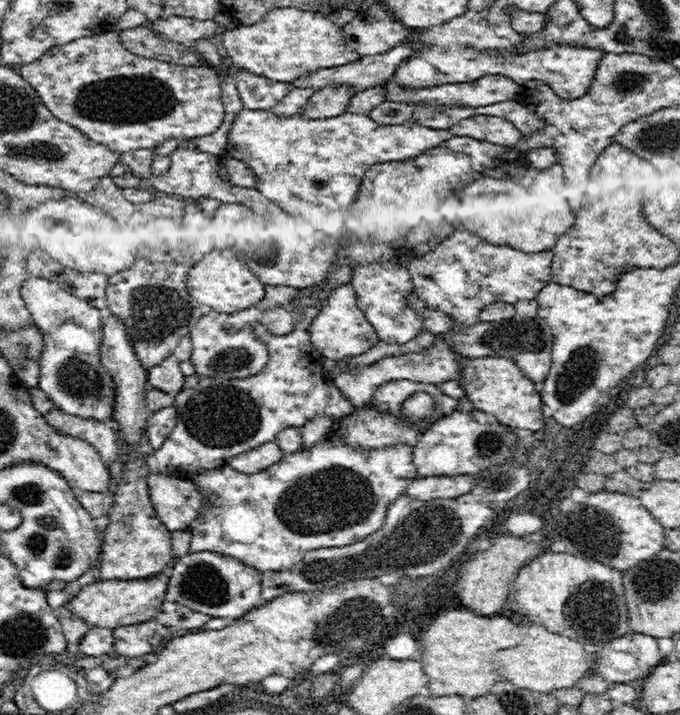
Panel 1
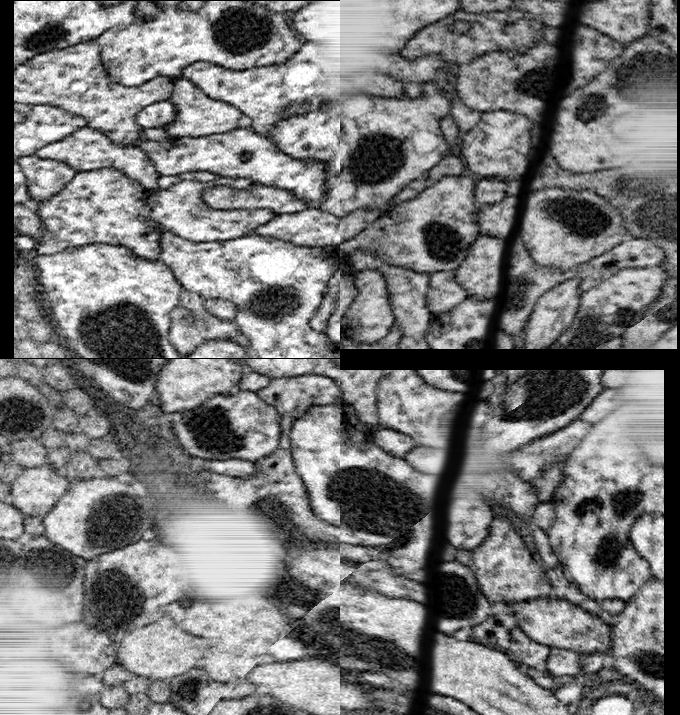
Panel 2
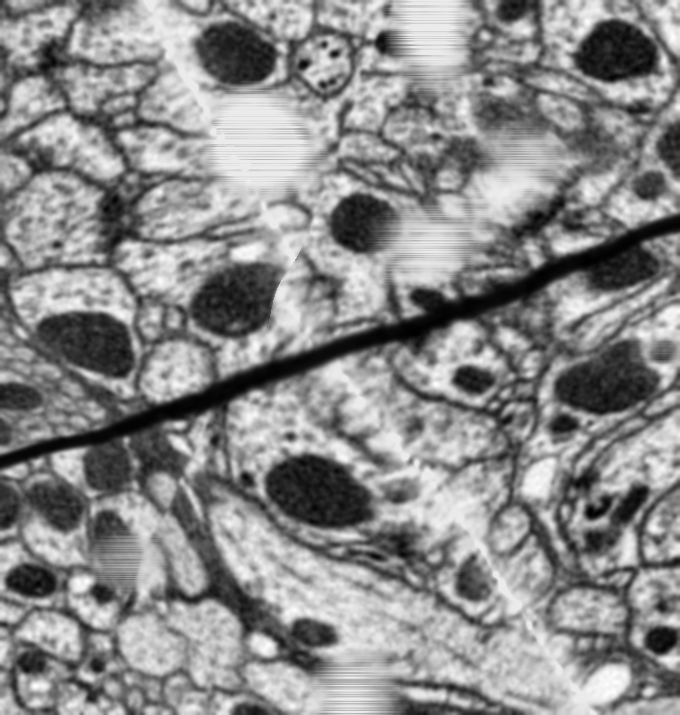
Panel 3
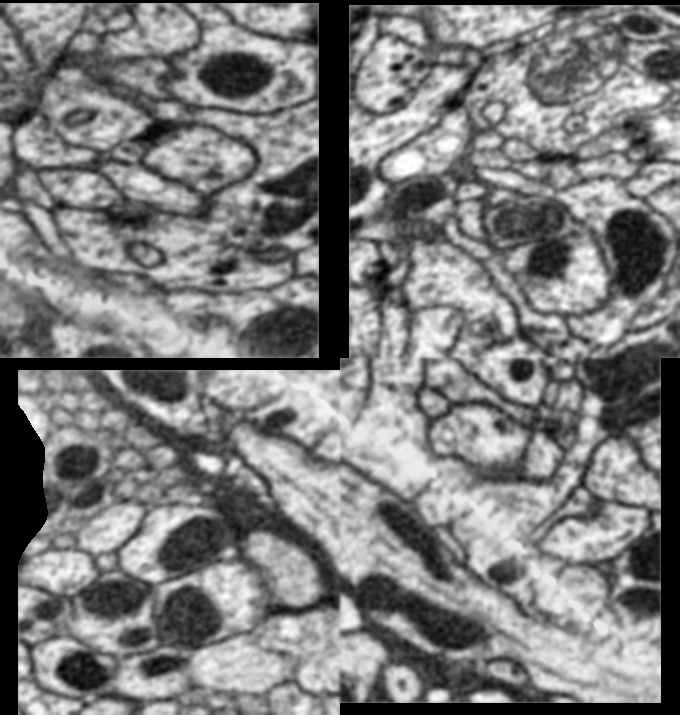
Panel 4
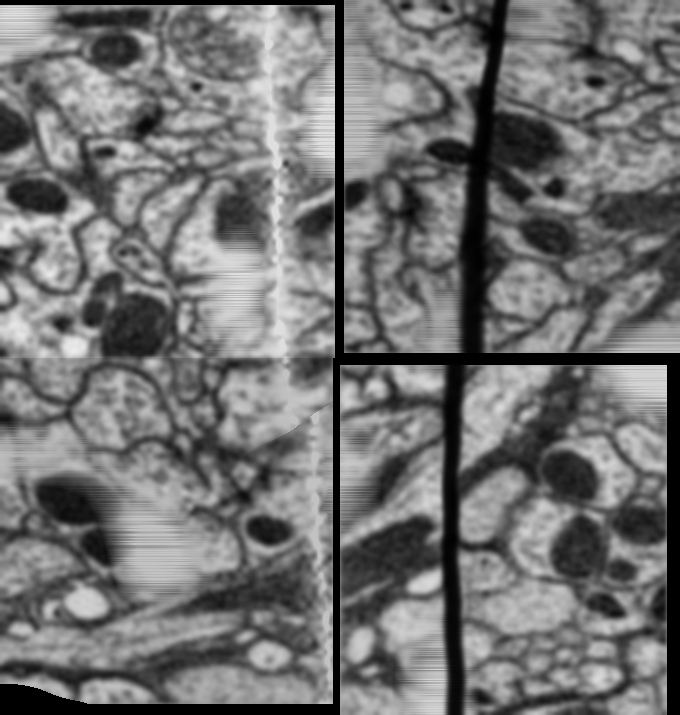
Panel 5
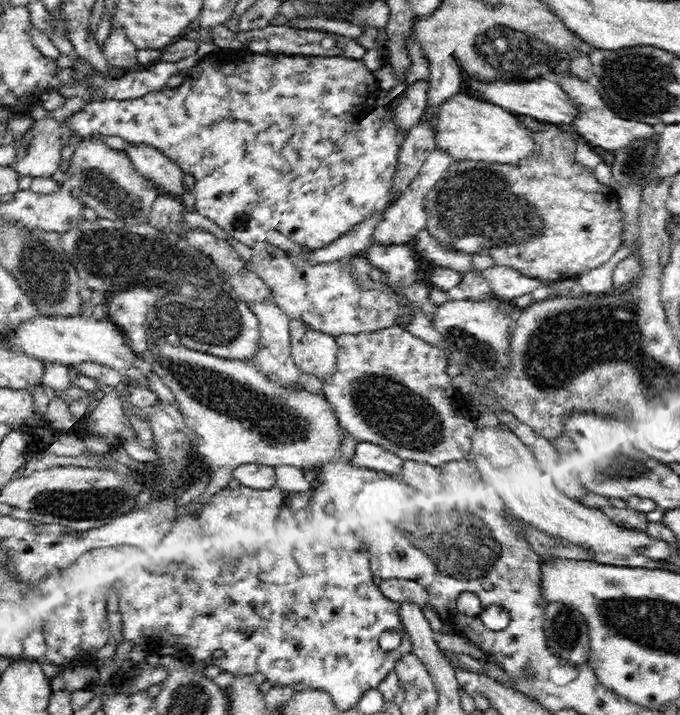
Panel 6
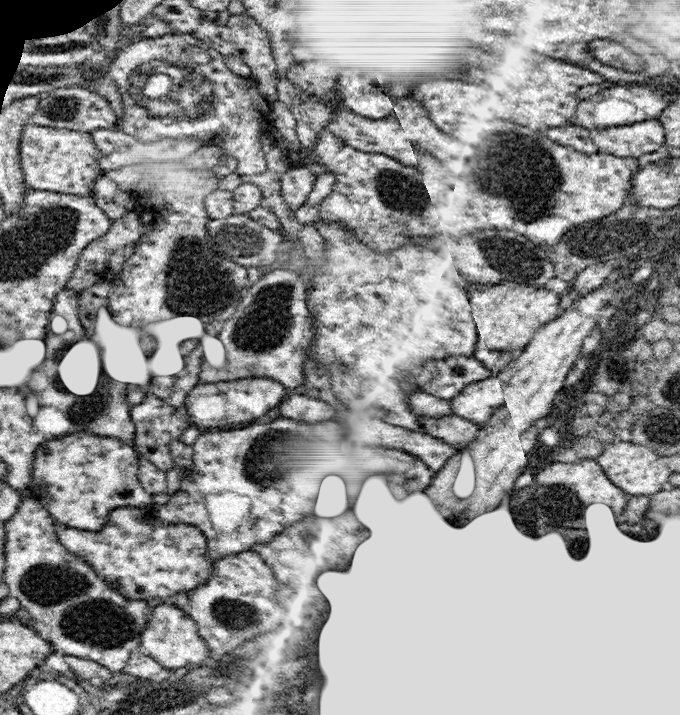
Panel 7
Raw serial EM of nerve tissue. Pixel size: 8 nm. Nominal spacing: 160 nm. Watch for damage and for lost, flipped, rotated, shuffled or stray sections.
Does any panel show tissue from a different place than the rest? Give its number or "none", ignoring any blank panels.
6

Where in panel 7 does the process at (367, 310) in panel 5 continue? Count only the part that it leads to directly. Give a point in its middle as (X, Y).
(298, 407)

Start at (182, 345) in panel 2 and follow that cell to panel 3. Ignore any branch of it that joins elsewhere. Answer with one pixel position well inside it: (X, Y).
(149, 323)

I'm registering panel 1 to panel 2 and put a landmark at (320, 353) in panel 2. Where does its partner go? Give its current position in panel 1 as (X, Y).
(403, 358)

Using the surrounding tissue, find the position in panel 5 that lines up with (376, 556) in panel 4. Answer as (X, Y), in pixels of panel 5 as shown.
(400, 519)

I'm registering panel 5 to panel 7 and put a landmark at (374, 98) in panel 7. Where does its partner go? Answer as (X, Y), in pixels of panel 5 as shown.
(427, 15)

